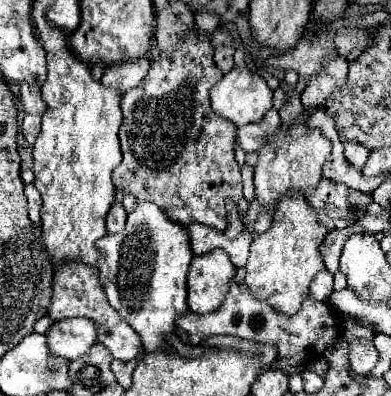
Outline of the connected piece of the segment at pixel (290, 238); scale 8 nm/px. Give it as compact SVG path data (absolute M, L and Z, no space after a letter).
M286 195L286 199L278 203L278 211L274 211L272 227L266 233L256 235L250 247L244 283L252 295L268 301L280 313L294 315L310 289L312 277L320 271L318 247L326 233L328 227L322 227L322 223L314 219L314 207L310 207L308 199L302 199L302 195Z

